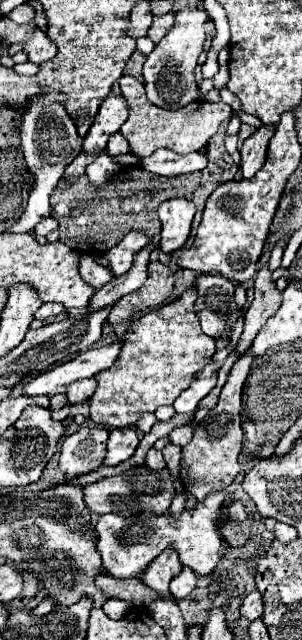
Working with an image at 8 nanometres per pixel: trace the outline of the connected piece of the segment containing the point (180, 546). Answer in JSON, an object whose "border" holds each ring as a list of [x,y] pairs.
{"border":[[[242,469],[227,490],[223,488],[221,492],[213,492],[213,496],[207,496],[193,508],[183,508],[179,518],[171,518],[169,510],[165,514],[141,512],[129,518],[117,514],[103,514],[97,522],[97,550],[101,552],[105,572],[113,578],[137,578],[159,552],[163,552],[165,548],[173,548],[175,552],[179,552],[183,564],[193,568],[199,576],[211,574],[223,556],[223,540],[217,534],[215,516],[225,496],[237,490],[246,473],[247,471]]]}

